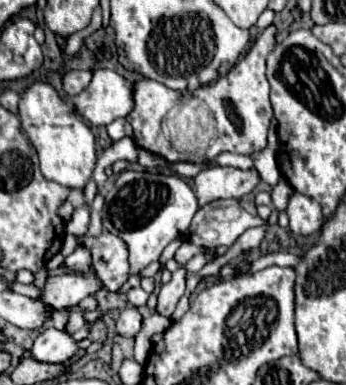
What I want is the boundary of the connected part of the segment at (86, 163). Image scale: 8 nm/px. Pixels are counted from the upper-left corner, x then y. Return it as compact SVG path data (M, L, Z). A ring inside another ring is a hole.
M32 81L20 95L18 109L22 129L38 151L42 175L64 187L84 189L96 167L96 139L90 127L46 81Z

